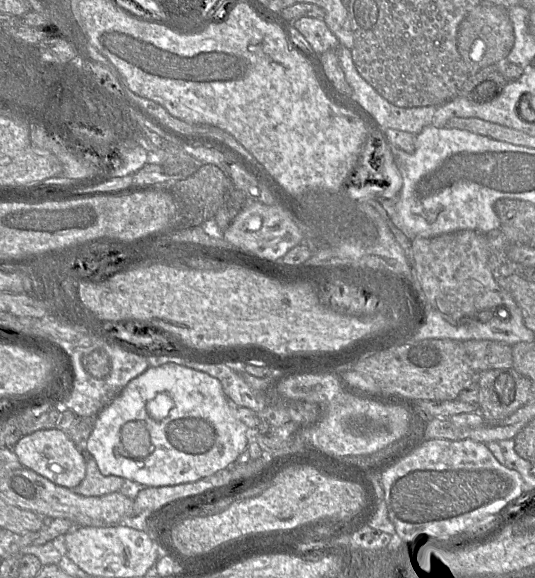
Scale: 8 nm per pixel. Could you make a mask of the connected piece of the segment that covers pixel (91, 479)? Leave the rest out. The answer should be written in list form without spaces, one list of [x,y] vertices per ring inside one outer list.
[[[87,449],[82,450],[82,455],[86,462],[85,478],[77,487],[69,488],[76,494],[86,497],[98,497],[119,492],[134,500],[137,494],[147,487],[122,477],[104,476],[100,472],[94,457]]]

